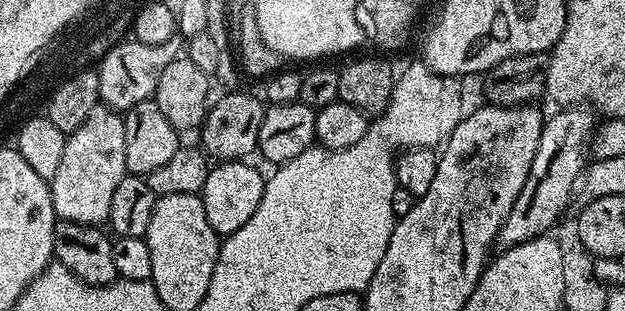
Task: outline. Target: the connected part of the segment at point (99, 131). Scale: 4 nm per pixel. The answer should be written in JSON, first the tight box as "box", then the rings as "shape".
{"box":[48,106,127,226],"shape":[[[99,106],[84,118],[75,132],[69,133],[64,155],[54,177],[48,181],[52,194],[52,206],[58,220],[77,224],[102,226],[109,221],[112,198],[116,186],[127,176],[124,158],[126,122],[121,111]]]}

